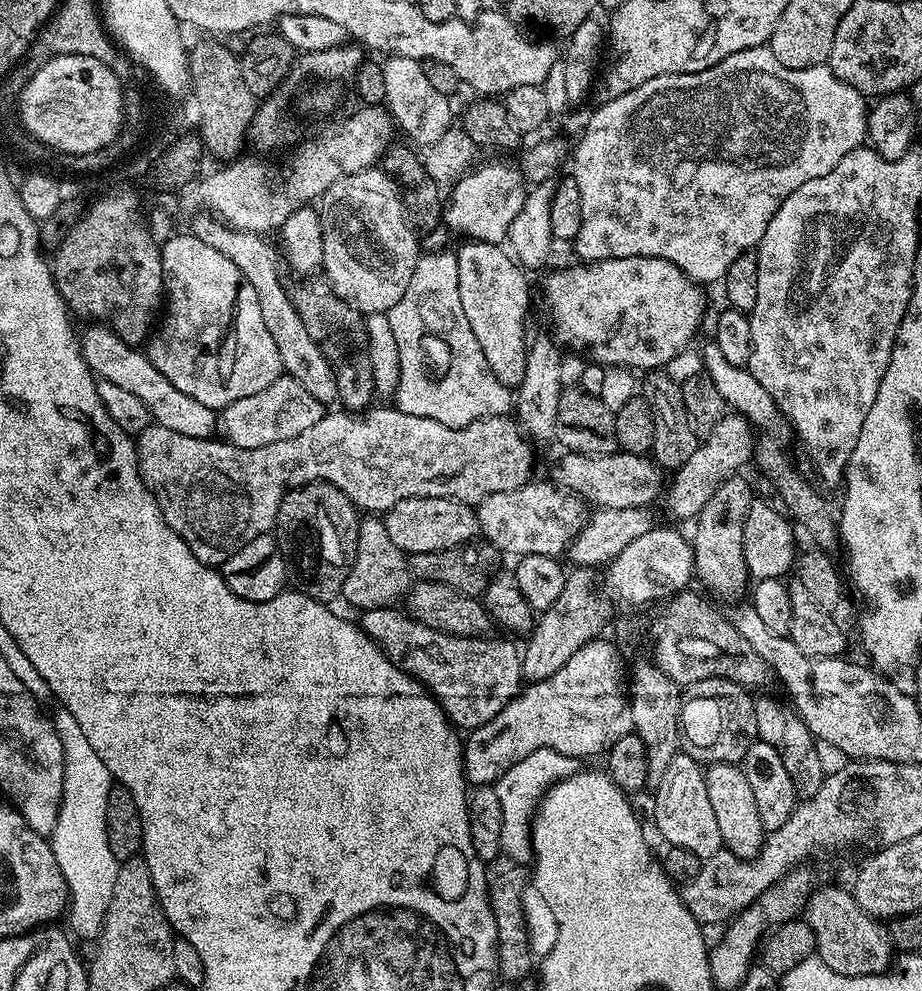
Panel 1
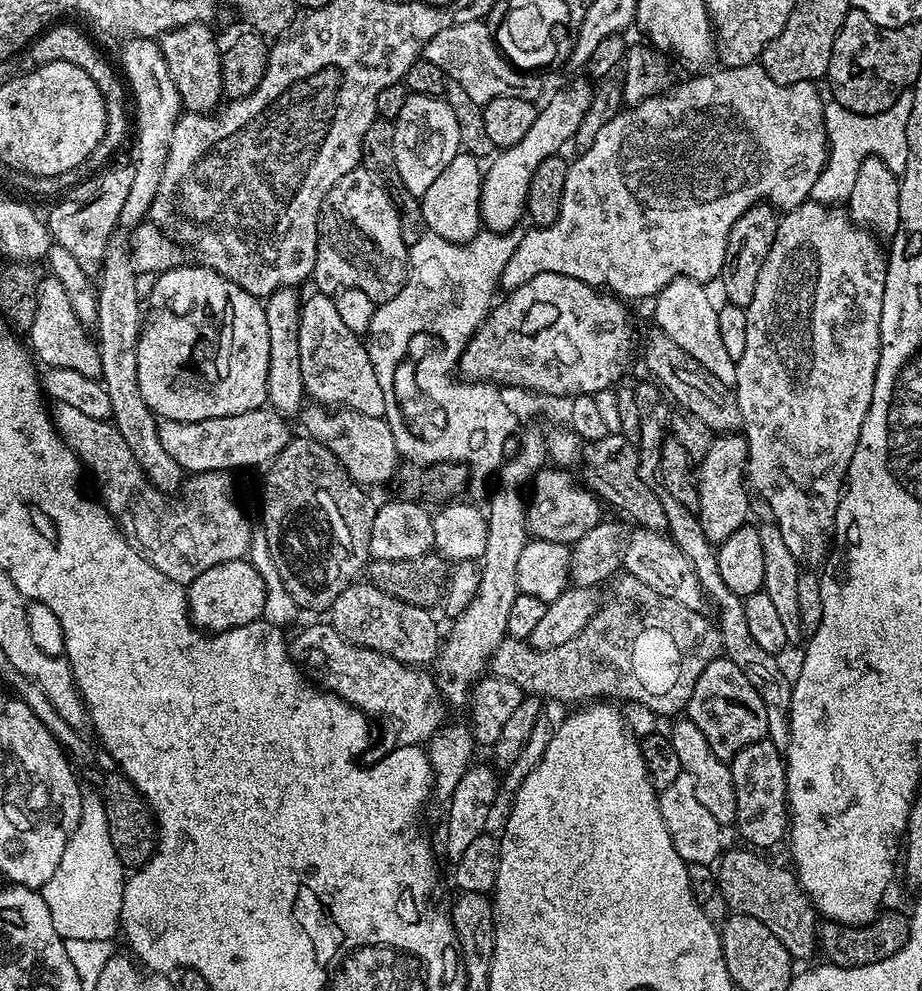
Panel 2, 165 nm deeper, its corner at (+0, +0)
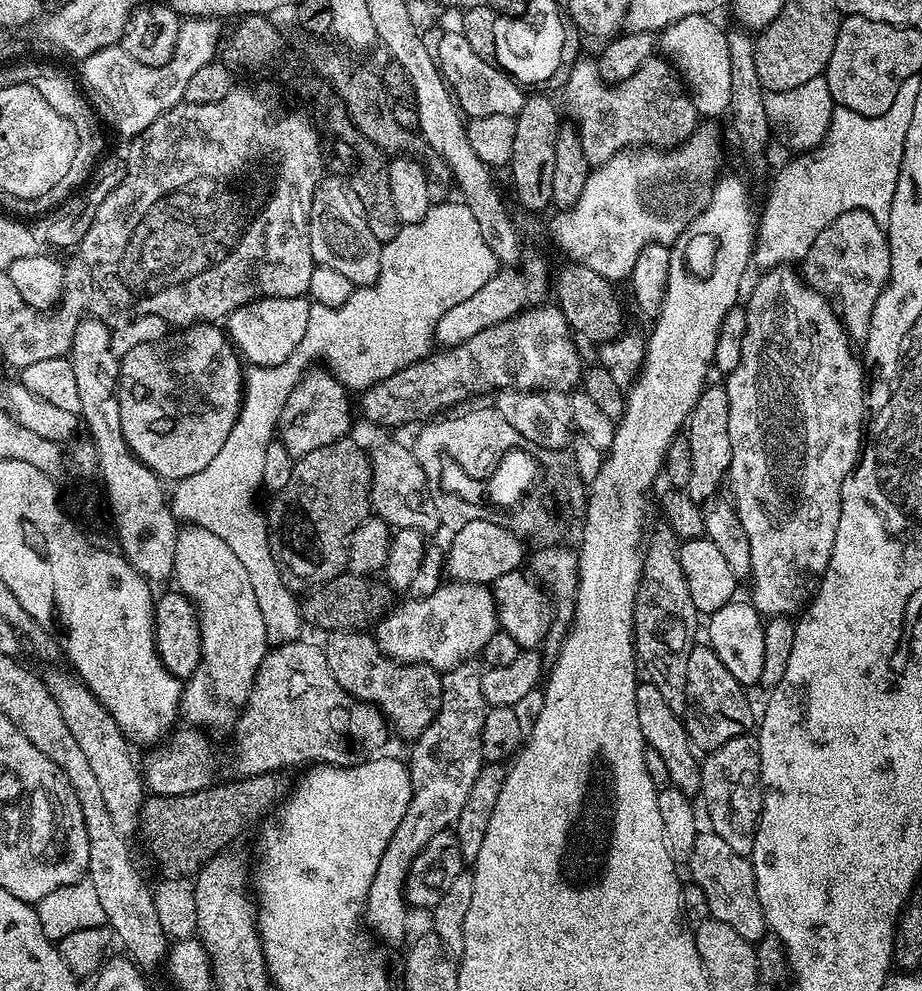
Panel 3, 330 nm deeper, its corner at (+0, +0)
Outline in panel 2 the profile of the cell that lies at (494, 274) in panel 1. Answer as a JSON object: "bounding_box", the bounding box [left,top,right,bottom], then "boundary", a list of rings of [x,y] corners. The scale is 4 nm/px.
{"bounding_box":[419,152,483,244],"boundary":[[[459,152],[446,164],[438,178],[426,189],[426,194],[419,197],[420,217],[424,219],[425,229],[431,235],[445,238],[455,244],[467,244],[476,239],[482,228],[480,218],[480,183],[483,180],[482,166],[479,159]]]}

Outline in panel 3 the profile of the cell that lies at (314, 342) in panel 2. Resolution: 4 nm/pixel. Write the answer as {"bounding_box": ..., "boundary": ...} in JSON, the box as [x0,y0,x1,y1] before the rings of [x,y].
{"bounding_box":[277,369,352,460],"boundary":[[[325,369],[313,370],[307,371],[291,391],[277,421],[278,440],[294,460],[321,446],[345,439],[352,422],[349,393],[344,384]]]}

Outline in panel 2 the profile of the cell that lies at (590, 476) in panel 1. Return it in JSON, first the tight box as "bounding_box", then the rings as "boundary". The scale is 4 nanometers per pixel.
{"bounding_box":[527,466,601,545],"boundary":[[[545,466],[532,477],[530,489],[532,496],[527,497],[528,530],[535,539],[553,540],[559,544],[569,545],[580,540],[588,531],[601,523],[599,499],[587,487],[572,481],[573,473],[555,466]]]}

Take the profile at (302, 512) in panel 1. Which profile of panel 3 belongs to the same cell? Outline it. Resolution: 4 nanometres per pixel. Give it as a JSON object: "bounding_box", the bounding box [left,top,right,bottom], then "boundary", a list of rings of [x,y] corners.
{"bounding_box":[266,438,372,586],"boundary":[[[352,438],[336,440],[328,446],[321,446],[318,450],[313,450],[305,456],[297,459],[292,465],[292,473],[290,480],[285,488],[277,495],[271,497],[272,505],[266,511],[266,523],[268,526],[268,545],[272,551],[272,556],[276,559],[276,565],[280,567],[281,573],[285,577],[293,576],[296,580],[305,580],[306,585],[315,586],[326,583],[328,580],[335,578],[340,573],[343,573],[348,567],[348,543],[354,534],[354,530],[362,521],[367,520],[370,515],[370,497],[372,495],[372,461],[369,453],[363,452],[358,445],[352,441]]]}

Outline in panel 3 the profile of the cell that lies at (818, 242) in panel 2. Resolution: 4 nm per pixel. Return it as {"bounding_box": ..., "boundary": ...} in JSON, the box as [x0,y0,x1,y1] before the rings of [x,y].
{"bounding_box":[726,266,866,617],"boundary":[[[783,266],[769,268],[763,273],[761,280],[752,288],[746,303],[746,338],[742,340],[742,358],[735,370],[727,373],[726,398],[730,406],[730,442],[732,443],[732,461],[726,477],[727,487],[732,487],[730,499],[736,505],[736,513],[742,522],[742,530],[746,530],[746,538],[750,538],[750,564],[752,574],[752,596],[750,602],[760,611],[761,617],[791,617],[799,613],[807,605],[809,599],[816,595],[820,580],[824,576],[826,566],[830,562],[830,554],[834,550],[834,534],[838,530],[840,517],[840,499],[842,498],[842,482],[856,467],[862,451],[862,429],[866,424],[864,404],[866,408],[866,368],[861,357],[852,353],[853,341],[842,334],[842,321],[829,300],[815,288],[804,283],[801,273],[795,267]]]}

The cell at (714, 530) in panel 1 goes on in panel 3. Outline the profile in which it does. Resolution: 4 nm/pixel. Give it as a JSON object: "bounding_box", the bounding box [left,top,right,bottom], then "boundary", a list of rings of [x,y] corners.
{"bounding_box":[686,386,732,505],"boundary":[[[723,386],[705,387],[691,416],[686,421],[686,439],[690,442],[690,458],[694,458],[690,482],[686,489],[695,504],[703,505],[717,495],[716,492],[725,483],[728,467],[732,461],[732,443],[730,442],[730,406]]]}

